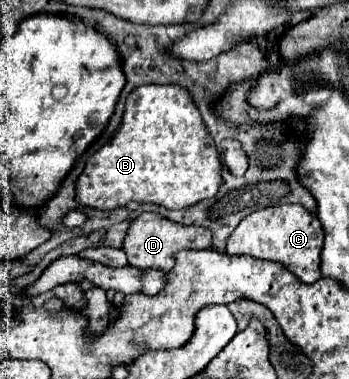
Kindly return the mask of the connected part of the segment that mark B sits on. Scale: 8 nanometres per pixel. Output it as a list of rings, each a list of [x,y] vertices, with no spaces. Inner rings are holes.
[[[140,85],[126,99],[122,125],[114,139],[96,151],[76,181],[78,203],[94,209],[116,209],[128,203],[154,203],[184,209],[216,197],[222,185],[222,163],[188,89],[180,85]]]

